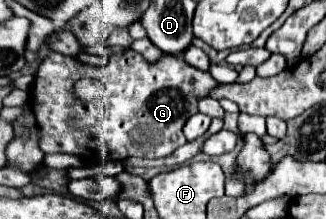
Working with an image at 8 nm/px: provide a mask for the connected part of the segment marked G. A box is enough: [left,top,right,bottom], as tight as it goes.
[31,49,219,159]

